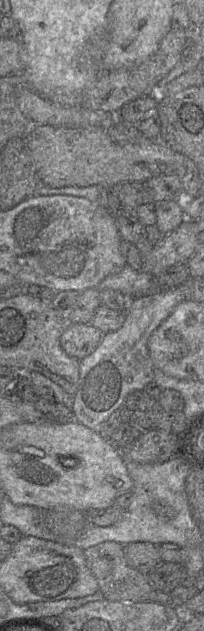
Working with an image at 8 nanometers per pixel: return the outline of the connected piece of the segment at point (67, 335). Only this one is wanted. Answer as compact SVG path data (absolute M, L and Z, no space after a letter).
M67 323L61 335L60 345L67 355L81 360L96 350L103 335L90 323Z

